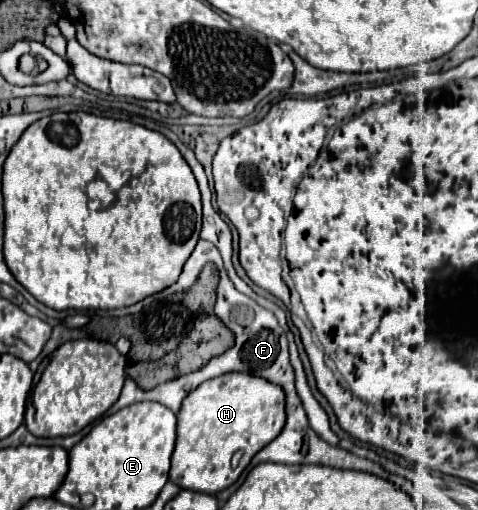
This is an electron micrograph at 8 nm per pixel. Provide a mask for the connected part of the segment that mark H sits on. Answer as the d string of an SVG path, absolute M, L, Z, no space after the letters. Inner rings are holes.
M242 372L212 378L192 390L178 412L170 482L184 490L204 494L216 494L232 486L254 454L282 432L286 422L284 404L286 396L280 386ZM236 450L244 450L244 456L240 464L232 468L230 458Z

